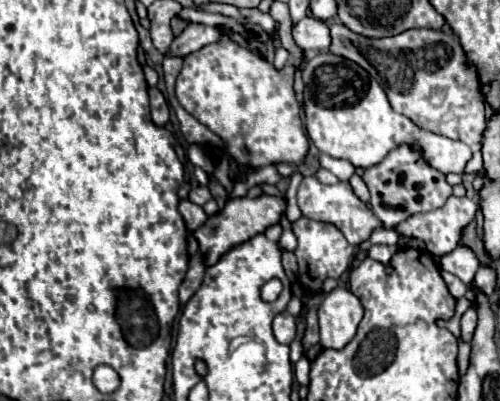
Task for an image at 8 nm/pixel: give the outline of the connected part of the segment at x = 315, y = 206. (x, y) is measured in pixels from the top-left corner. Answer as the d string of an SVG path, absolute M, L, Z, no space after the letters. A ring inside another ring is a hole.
M304 178L298 188L298 206L302 210L302 216L310 220L334 224L354 246L368 240L368 234L382 226L378 216L352 192L350 182L338 182L334 186L326 186L326 184L320 184L316 178Z

